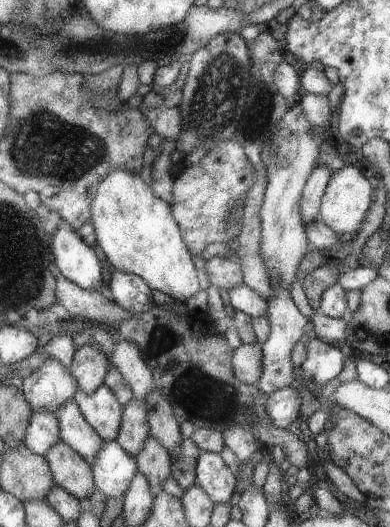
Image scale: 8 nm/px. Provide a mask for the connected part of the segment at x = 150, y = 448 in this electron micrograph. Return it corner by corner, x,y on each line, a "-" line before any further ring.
152,435
148,436
148,441
144,443
142,451
135,457
137,471
144,477
148,477
152,497
156,497
163,490
163,484
172,473
172,459
158,439

